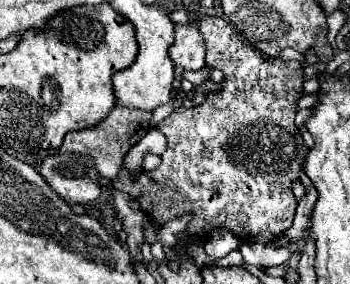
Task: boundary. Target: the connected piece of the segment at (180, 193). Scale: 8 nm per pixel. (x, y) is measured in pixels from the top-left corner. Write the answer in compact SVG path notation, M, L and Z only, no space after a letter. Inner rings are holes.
M201 16L197 20L197 28L203 34L207 46L207 66L221 70L225 76L225 80L221 82L221 90L209 92L201 106L181 106L173 110L165 120L161 120L157 128L167 138L167 150L161 156L163 162L159 168L133 176L127 168L121 166L117 178L111 184L135 198L149 220L157 226L165 226L169 220L181 216L191 216L187 230L183 232L191 242L199 240L199 244L203 244L205 236L211 230L227 228L247 244L269 244L293 222L297 200L291 192L291 184L299 180L299 172L303 170L309 151L298 127L293 124L293 116L297 112L295 104L303 90L303 70L296 60L269 58L257 52L257 48L245 42L241 32L237 32L237 28L233 28L227 18L223 20L223 16Z

